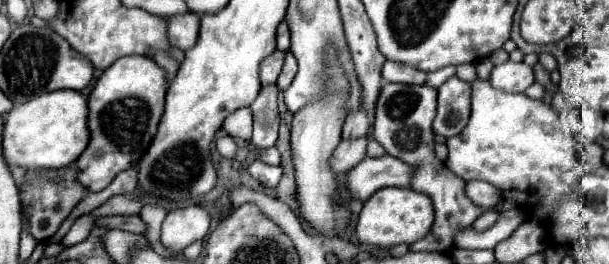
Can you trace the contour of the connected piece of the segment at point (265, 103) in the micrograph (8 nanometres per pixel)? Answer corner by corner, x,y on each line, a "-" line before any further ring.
276,84
262,86
256,100
250,104
254,120
252,142
256,142
258,148
270,148
278,140
280,123
278,94

